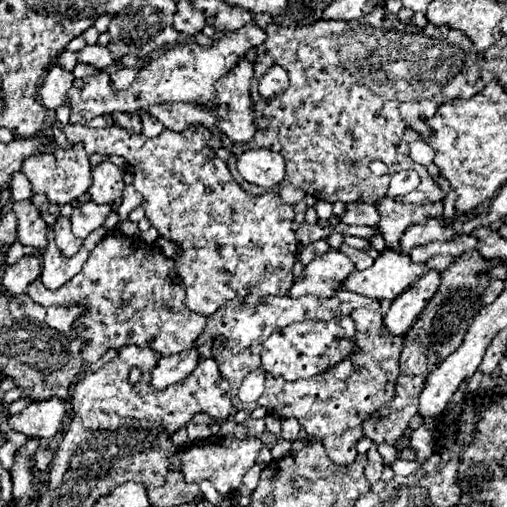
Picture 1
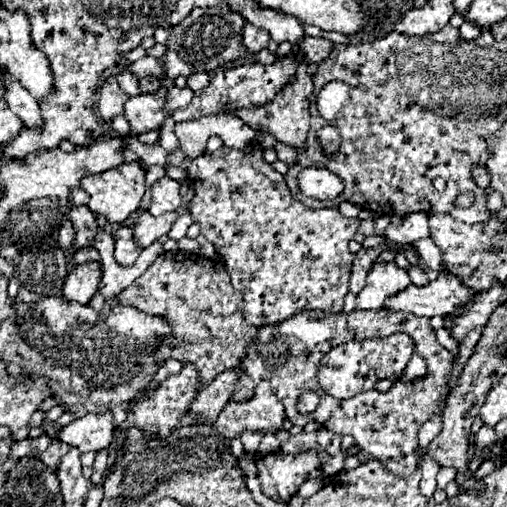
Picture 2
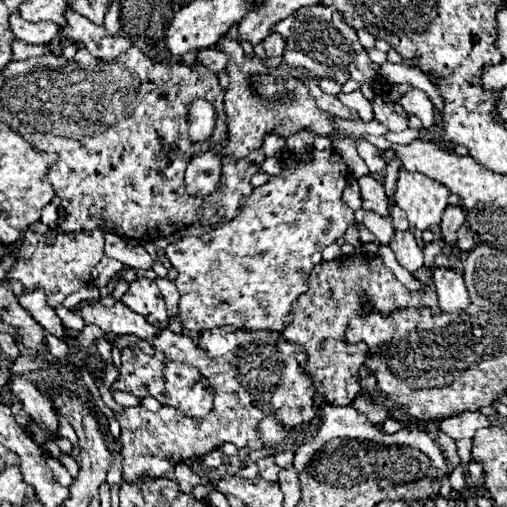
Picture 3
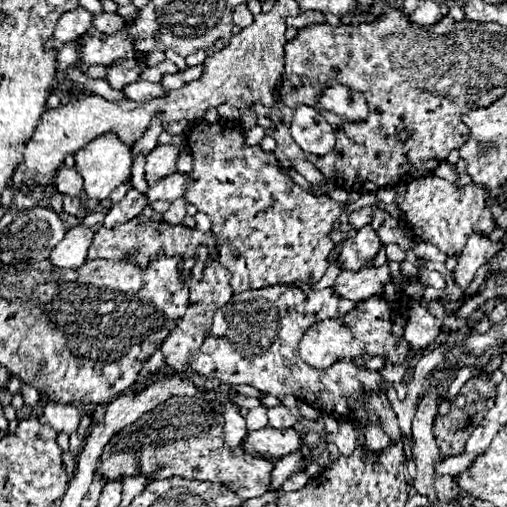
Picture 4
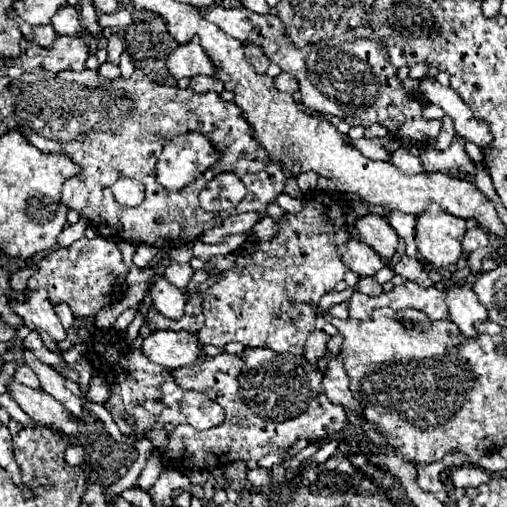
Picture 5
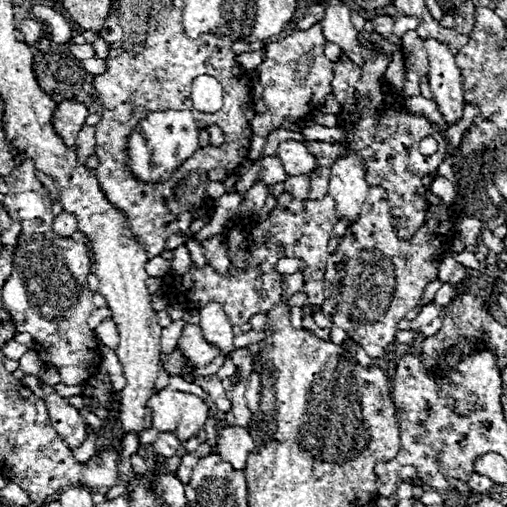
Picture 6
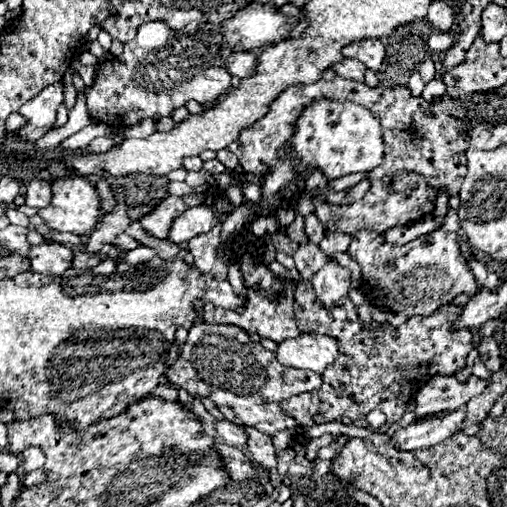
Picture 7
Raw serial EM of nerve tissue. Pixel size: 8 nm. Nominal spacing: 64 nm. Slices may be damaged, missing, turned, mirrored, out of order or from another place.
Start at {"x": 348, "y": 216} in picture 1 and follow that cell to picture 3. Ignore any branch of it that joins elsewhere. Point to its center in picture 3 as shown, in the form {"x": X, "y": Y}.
{"x": 134, "y": 256}

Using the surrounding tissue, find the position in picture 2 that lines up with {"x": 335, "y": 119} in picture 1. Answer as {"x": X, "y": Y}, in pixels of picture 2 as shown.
{"x": 396, "y": 136}

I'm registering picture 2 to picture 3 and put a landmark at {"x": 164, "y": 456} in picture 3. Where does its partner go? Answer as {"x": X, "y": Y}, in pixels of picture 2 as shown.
{"x": 374, "y": 437}

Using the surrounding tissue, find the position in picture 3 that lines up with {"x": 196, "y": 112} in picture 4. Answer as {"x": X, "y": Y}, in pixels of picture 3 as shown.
{"x": 334, "y": 143}

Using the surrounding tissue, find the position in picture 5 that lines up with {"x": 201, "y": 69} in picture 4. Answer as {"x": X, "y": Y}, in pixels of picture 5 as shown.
{"x": 335, "y": 134}

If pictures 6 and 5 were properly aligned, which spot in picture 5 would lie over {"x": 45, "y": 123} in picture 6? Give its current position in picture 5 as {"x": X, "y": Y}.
{"x": 195, "y": 41}

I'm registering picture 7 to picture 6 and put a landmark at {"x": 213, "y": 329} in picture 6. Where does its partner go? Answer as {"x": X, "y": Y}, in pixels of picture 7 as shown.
{"x": 181, "y": 221}

